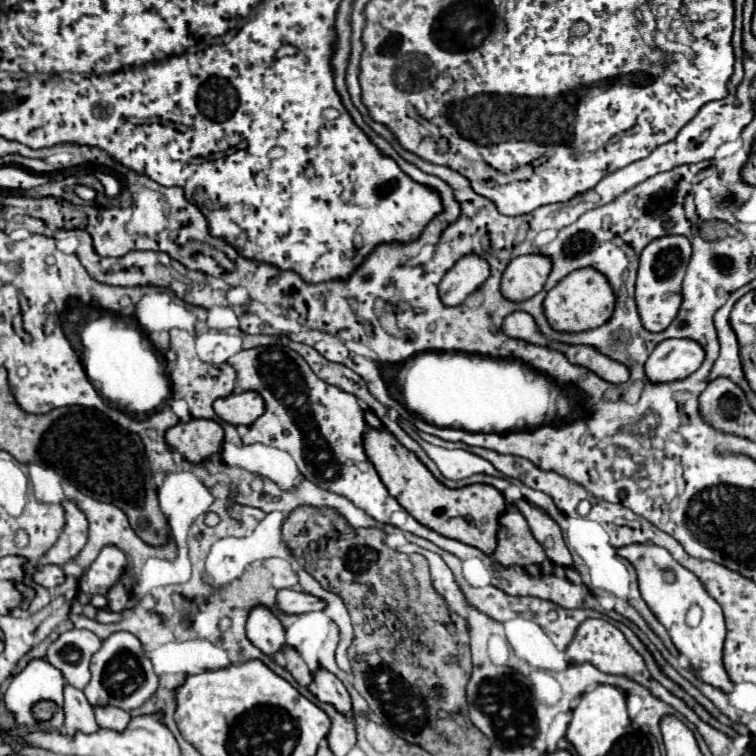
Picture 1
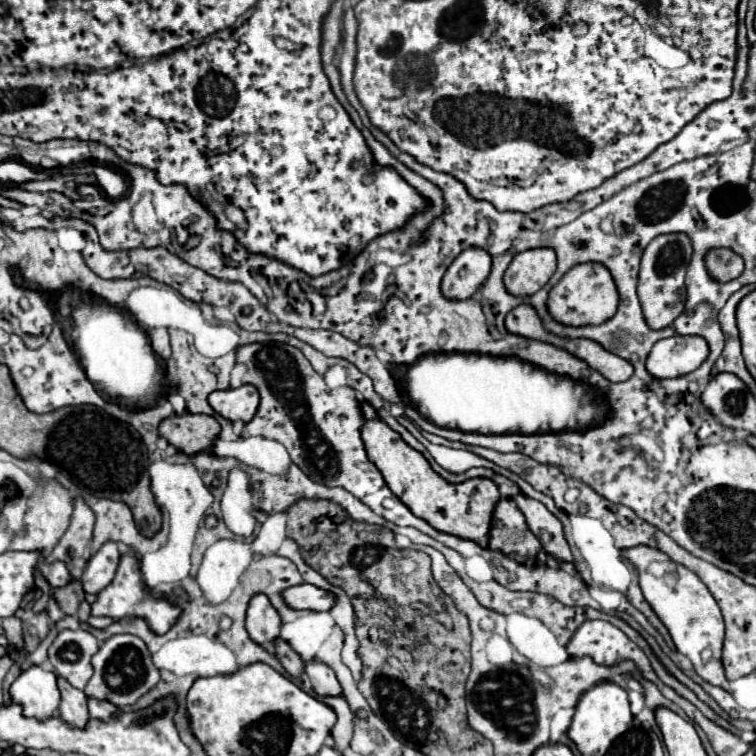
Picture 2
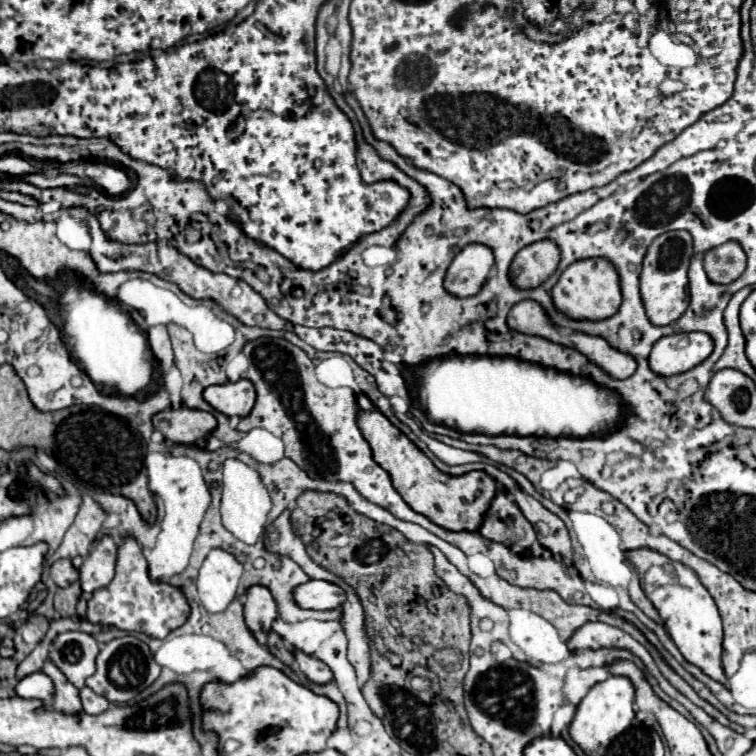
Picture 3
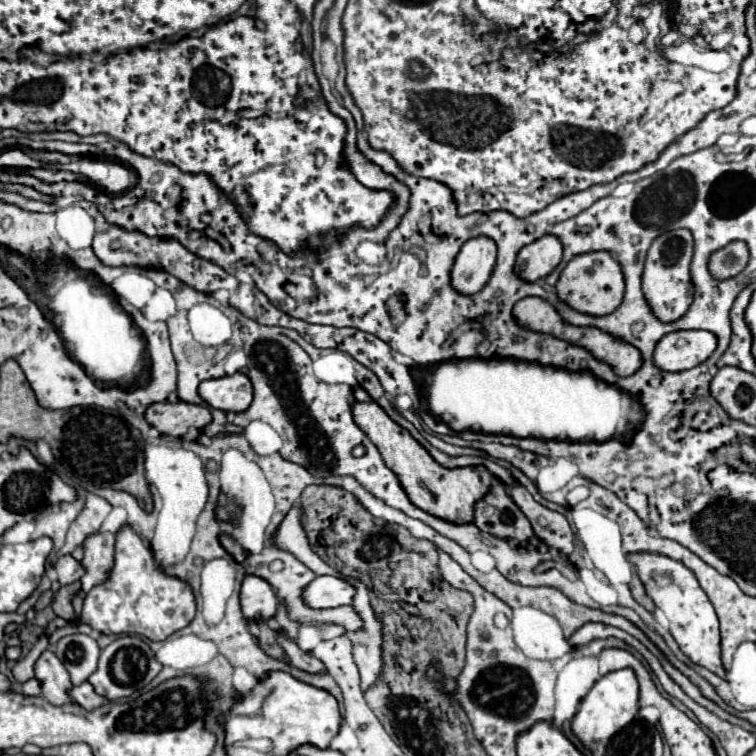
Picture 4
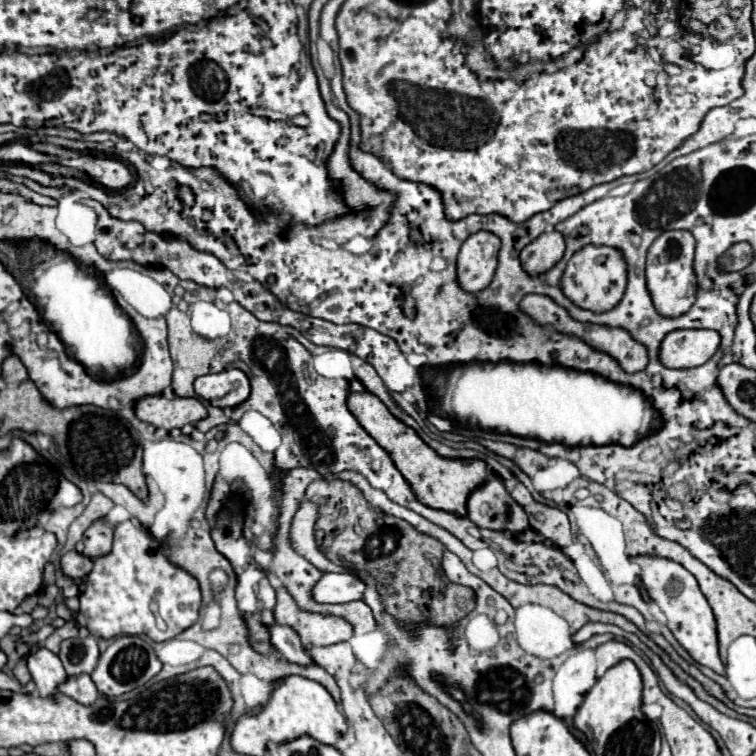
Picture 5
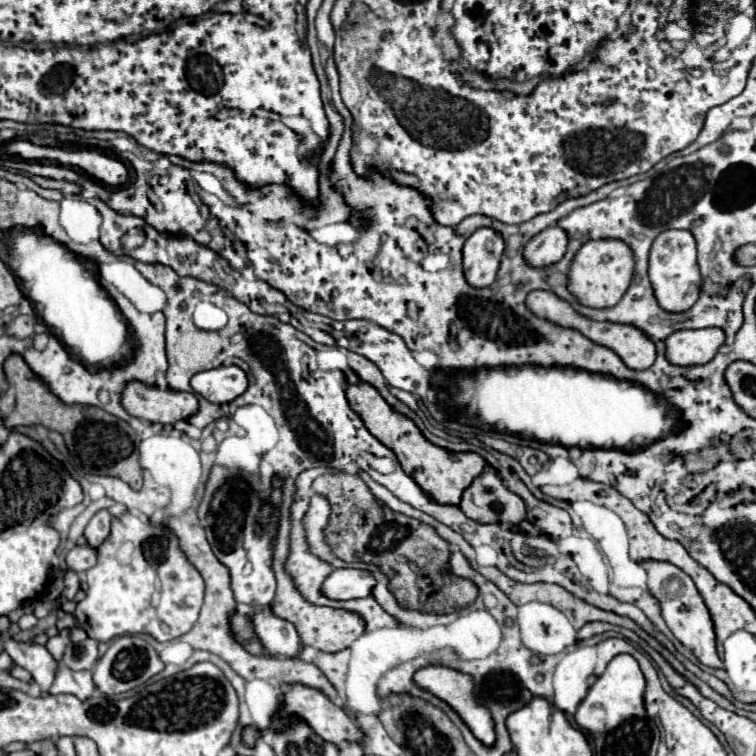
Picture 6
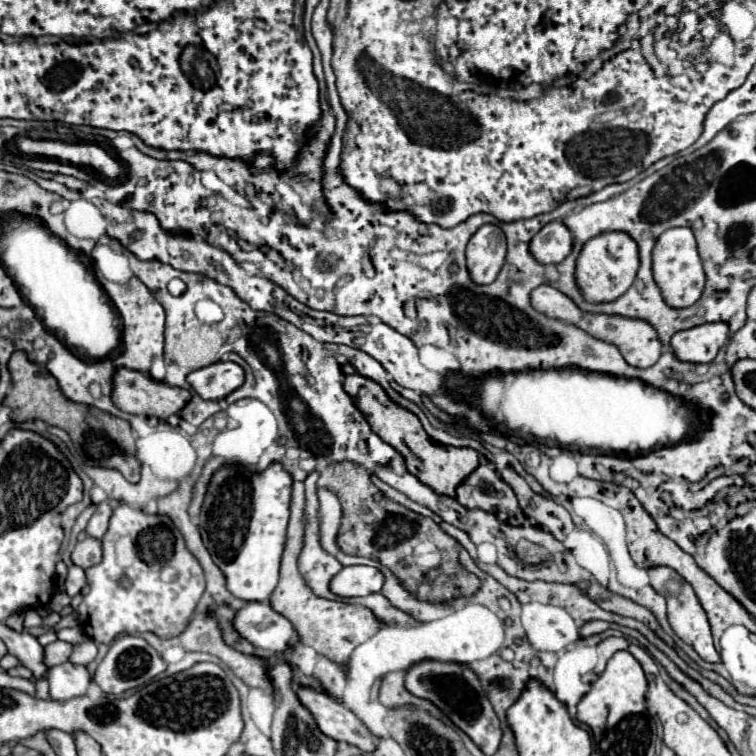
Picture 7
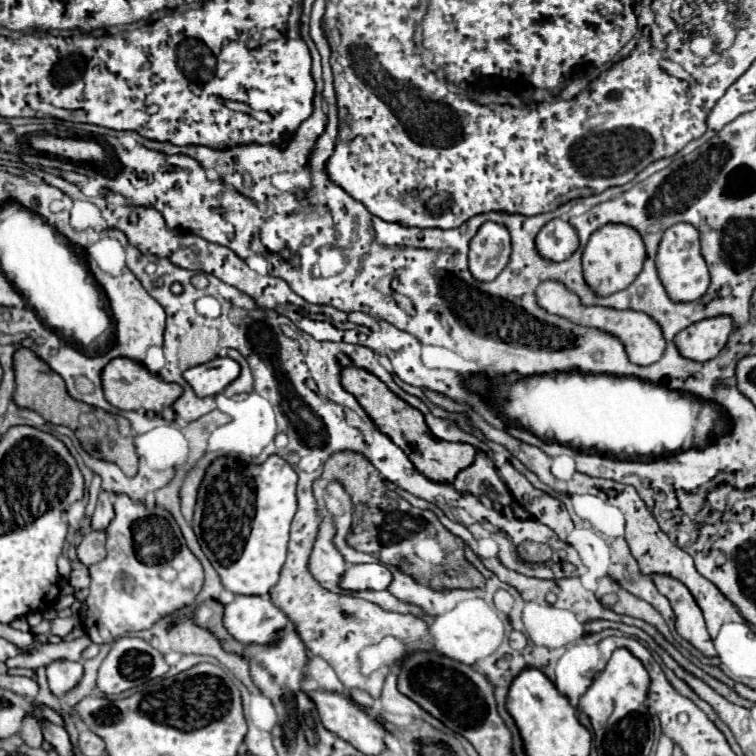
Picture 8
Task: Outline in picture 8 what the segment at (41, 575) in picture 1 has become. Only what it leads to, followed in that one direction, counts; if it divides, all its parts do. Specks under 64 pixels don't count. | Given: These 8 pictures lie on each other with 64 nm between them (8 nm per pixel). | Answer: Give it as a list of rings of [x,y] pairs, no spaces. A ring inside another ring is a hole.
[[[106,530],[88,532],[76,548],[78,560],[86,566],[100,562],[106,556]]]

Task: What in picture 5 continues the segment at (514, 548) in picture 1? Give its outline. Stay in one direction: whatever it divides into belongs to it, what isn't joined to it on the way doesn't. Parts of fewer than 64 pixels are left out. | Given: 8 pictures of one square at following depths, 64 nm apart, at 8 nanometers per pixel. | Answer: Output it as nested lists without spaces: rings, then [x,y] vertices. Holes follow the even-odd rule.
[[[492,476],[476,490],[470,492],[466,502],[466,518],[478,528],[510,530],[512,534],[528,528],[528,516],[524,508],[512,500],[502,480]]]

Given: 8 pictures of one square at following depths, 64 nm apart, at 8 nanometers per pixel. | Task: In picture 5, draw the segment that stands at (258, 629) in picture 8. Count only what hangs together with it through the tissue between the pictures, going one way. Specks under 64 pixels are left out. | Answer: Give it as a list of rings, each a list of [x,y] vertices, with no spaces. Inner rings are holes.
[[[278,622],[266,626],[268,632],[270,632],[270,644],[276,652],[280,652],[288,662],[294,662],[294,664],[304,664],[304,666],[310,666],[314,664],[312,658],[308,656],[306,648],[300,644],[300,636],[298,632],[292,628],[292,626],[282,626]]]

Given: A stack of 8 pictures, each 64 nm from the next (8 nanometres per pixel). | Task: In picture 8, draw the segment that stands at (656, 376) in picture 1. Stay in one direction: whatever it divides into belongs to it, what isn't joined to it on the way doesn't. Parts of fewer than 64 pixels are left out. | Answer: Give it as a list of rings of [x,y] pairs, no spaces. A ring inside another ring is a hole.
[[[714,316],[690,324],[682,332],[678,332],[674,342],[682,356],[706,362],[718,356],[718,352],[726,346],[732,330],[734,330],[734,320],[730,316]]]

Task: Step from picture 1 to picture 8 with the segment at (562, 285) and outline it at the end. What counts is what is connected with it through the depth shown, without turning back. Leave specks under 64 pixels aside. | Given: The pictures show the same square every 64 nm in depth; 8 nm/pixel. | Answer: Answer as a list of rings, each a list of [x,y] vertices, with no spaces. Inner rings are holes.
[[[604,224],[600,226],[588,240],[586,250],[582,254],[584,278],[592,286],[594,292],[606,296],[618,290],[628,288],[634,278],[640,274],[642,264],[646,260],[646,248],[640,232],[626,224]]]

